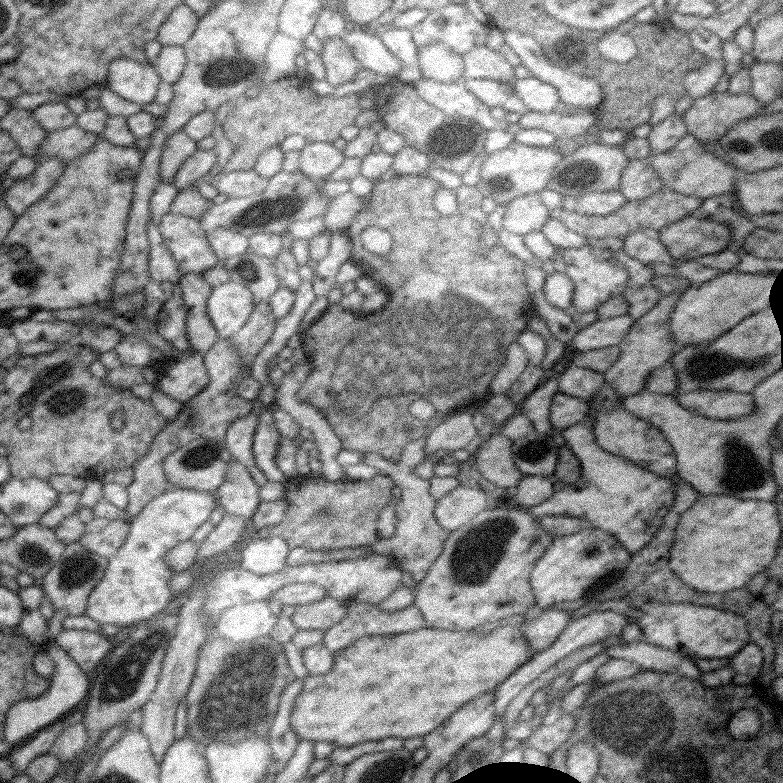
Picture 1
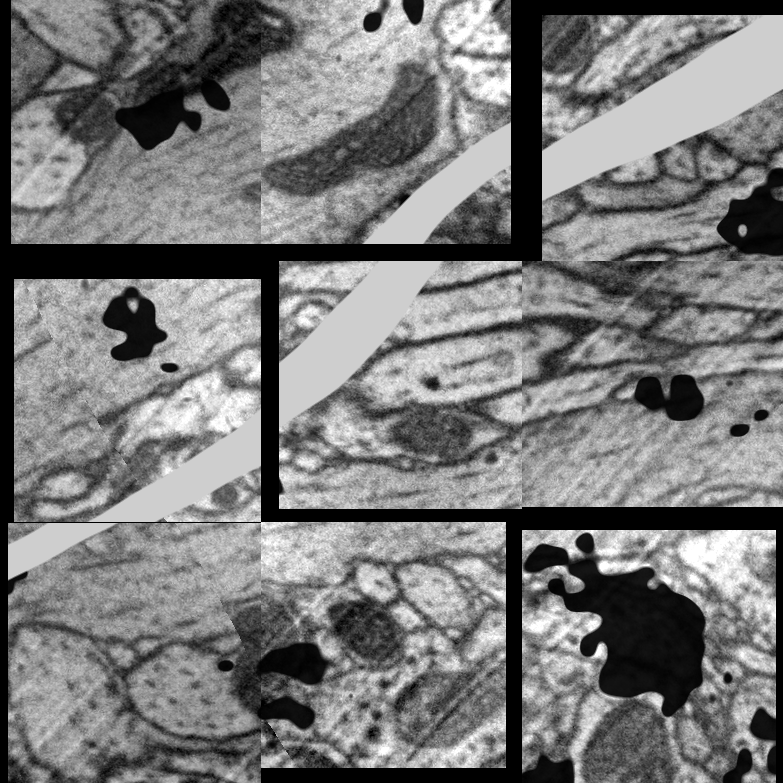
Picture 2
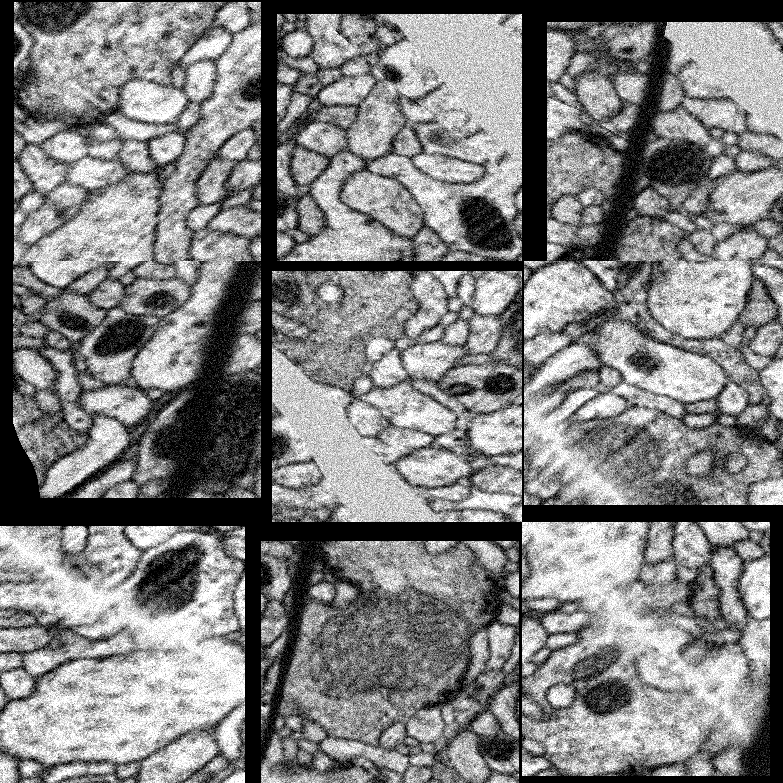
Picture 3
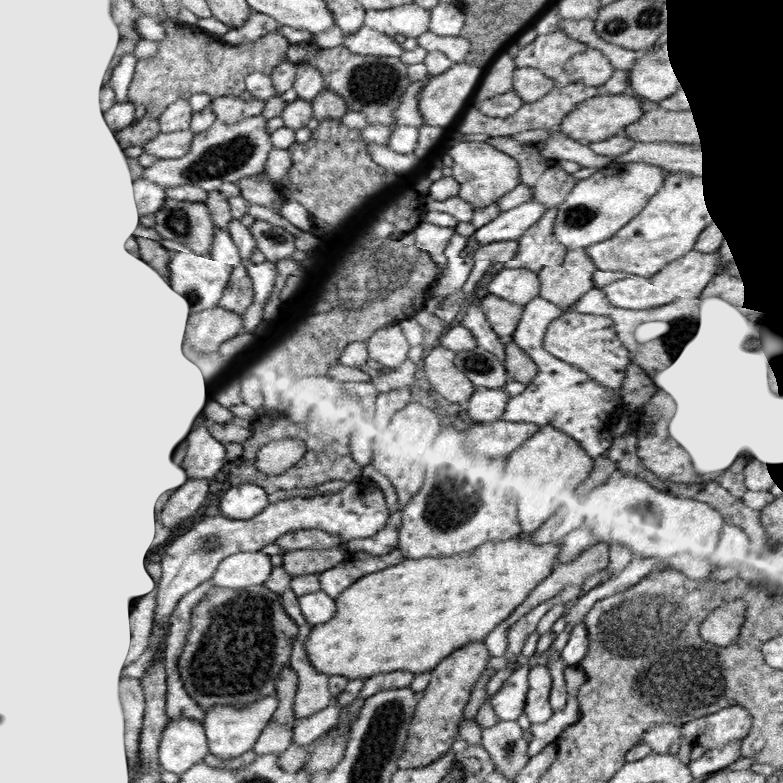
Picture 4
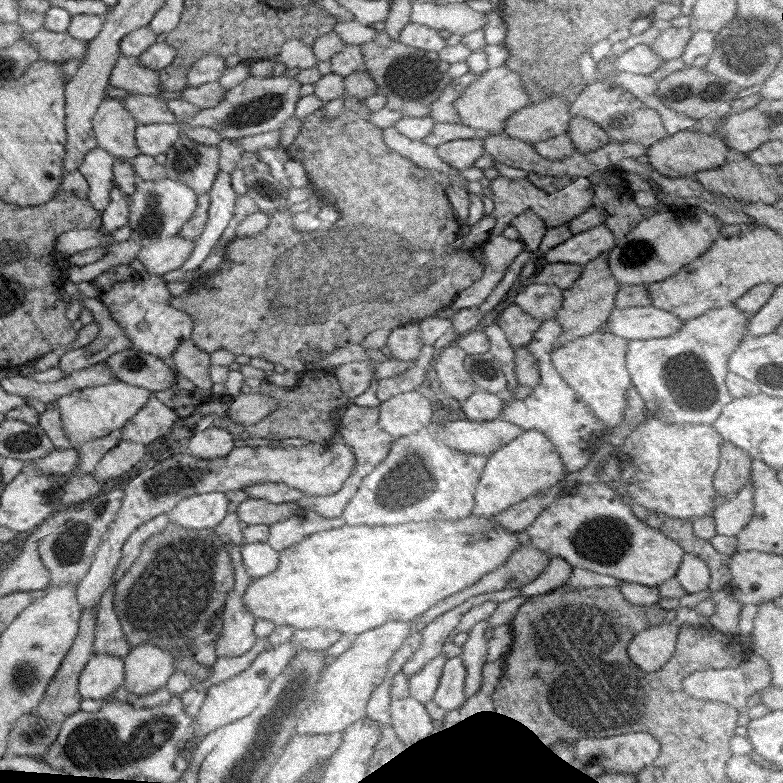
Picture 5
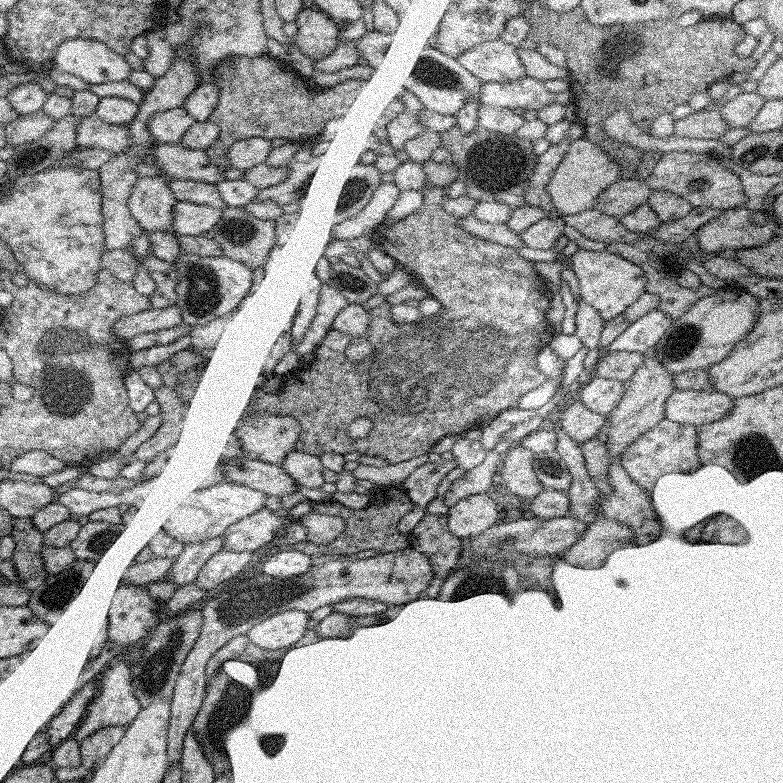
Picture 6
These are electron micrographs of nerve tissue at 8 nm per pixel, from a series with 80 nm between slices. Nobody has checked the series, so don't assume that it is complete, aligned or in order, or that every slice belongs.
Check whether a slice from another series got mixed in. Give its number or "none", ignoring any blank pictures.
2

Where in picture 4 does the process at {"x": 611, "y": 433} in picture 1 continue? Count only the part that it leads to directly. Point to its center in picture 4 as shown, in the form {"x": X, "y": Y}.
{"x": 589, "y": 341}

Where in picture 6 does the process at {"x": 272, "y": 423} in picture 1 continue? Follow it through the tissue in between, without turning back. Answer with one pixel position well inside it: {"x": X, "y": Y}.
{"x": 306, "y": 469}

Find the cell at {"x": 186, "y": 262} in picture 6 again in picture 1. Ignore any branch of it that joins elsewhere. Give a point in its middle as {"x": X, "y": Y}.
{"x": 229, "y": 305}

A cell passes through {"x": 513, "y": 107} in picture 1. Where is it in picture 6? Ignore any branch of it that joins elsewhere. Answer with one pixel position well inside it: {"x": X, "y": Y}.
{"x": 529, "y": 94}

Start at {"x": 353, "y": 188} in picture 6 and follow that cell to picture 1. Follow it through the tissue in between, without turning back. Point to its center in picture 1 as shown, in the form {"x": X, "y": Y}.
{"x": 293, "y": 197}

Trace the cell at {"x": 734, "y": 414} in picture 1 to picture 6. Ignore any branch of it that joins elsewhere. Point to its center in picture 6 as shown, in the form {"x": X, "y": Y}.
{"x": 698, "y": 408}

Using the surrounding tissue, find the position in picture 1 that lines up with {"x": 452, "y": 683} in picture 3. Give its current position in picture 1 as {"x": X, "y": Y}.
{"x": 485, "y": 389}

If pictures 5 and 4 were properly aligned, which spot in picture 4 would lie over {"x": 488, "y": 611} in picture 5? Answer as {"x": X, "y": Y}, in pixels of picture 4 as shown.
{"x": 558, "y": 618}

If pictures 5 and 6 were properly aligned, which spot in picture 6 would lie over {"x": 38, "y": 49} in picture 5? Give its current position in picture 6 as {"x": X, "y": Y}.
{"x": 69, "y": 136}

